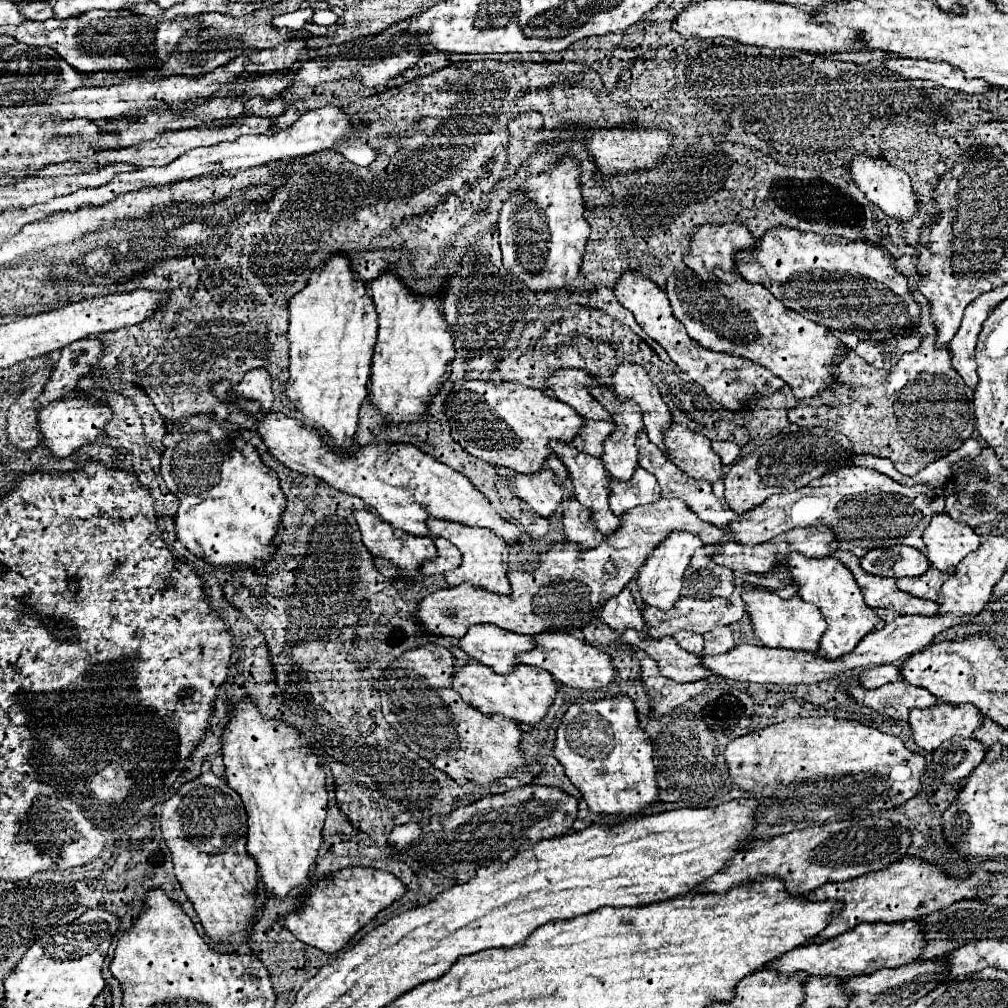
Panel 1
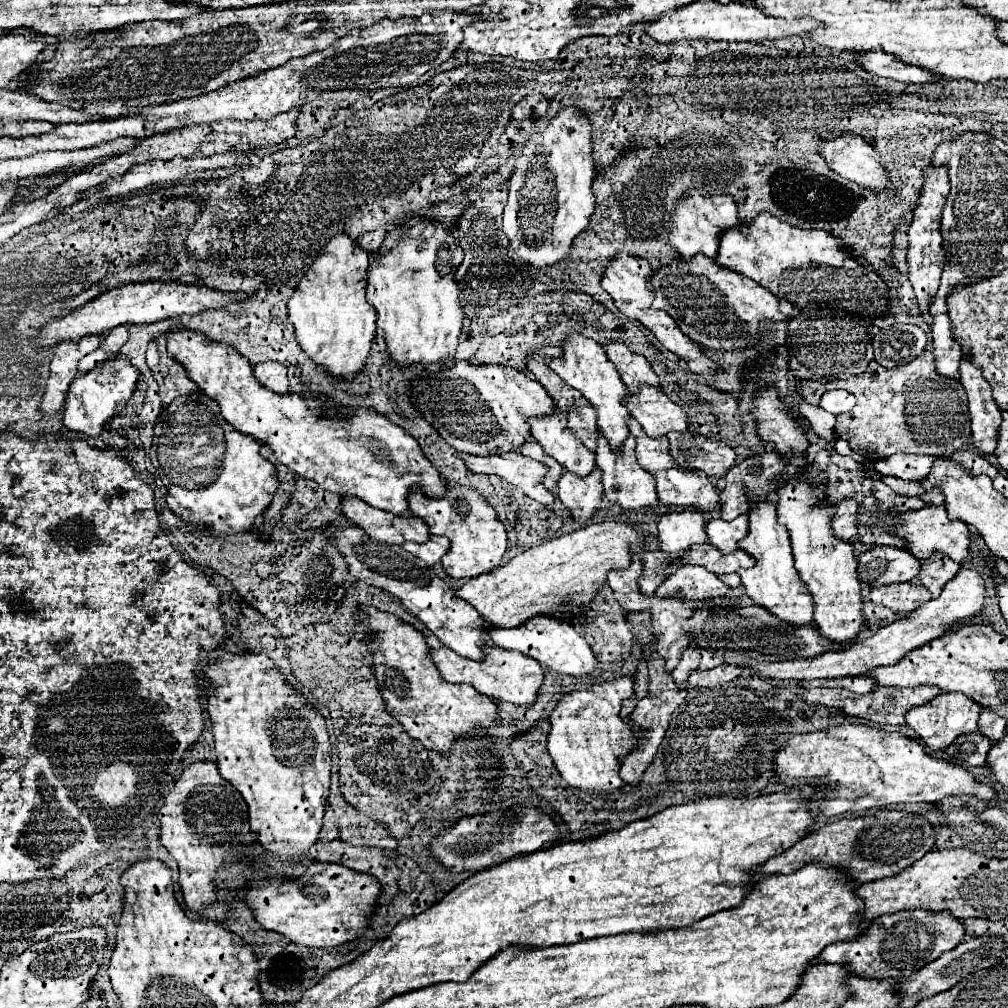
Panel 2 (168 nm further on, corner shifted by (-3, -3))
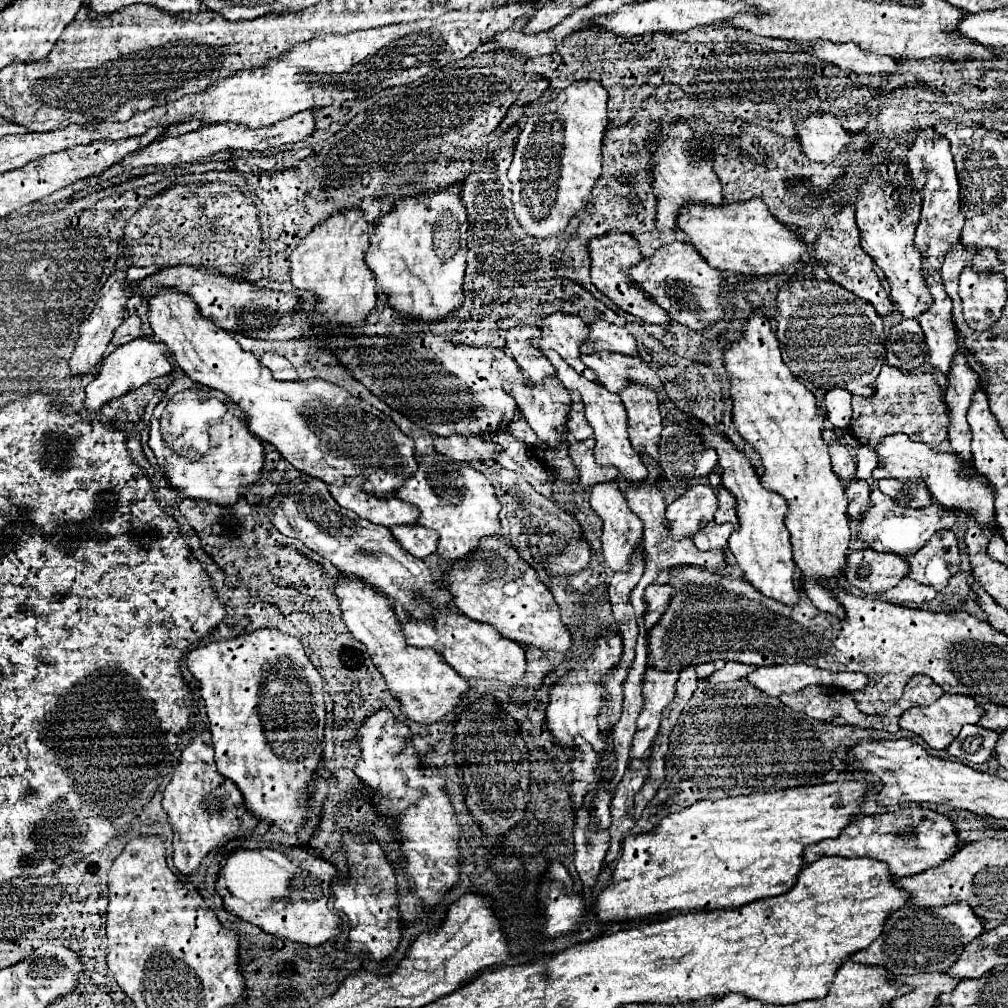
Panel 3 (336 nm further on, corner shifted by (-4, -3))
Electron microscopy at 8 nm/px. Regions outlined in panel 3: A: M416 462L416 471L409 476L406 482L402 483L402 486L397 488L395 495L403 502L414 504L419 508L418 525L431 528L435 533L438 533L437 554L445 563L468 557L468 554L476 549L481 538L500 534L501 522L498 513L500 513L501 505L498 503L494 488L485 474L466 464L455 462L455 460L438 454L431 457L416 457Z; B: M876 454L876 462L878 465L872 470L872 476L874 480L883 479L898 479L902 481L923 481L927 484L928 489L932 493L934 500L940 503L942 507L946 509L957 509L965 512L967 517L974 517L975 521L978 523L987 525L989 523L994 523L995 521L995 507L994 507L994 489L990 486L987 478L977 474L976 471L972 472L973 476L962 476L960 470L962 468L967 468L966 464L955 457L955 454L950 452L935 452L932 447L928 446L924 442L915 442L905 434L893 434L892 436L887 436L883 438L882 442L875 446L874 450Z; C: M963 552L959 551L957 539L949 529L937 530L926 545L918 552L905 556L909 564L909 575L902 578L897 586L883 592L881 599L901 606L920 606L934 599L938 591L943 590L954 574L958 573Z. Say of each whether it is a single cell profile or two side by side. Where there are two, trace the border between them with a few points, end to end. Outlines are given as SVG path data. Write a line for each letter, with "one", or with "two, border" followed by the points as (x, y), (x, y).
A: one
B: one
C: two, border (907, 576), (922, 584), (932, 586), (937, 591)

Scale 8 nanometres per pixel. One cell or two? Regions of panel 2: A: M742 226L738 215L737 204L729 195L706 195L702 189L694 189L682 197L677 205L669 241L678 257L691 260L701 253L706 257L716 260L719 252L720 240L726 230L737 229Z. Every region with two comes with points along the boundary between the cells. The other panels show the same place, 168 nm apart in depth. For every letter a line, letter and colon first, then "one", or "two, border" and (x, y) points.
A: one

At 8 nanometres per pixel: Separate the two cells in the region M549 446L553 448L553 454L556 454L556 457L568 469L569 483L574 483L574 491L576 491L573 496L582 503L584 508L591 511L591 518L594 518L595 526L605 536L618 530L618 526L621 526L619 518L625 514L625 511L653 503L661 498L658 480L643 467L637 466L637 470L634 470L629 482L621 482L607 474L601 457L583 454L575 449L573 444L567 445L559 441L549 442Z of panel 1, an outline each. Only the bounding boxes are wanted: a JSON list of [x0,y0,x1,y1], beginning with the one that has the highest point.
[[549,441,621,535],[609,466,661,518]]

